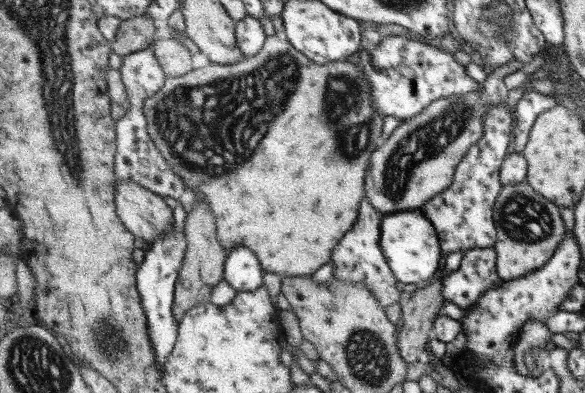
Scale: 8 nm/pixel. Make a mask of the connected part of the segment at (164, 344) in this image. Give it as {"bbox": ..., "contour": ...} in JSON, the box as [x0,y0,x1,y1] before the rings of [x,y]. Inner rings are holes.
{"bbox":[138,205,187,373],"contour":[[[177,205],[174,211],[175,230],[167,236],[161,236],[159,240],[149,243],[145,260],[138,265],[138,290],[142,294],[143,309],[146,310],[147,321],[150,325],[150,337],[154,343],[158,366],[162,369],[162,373],[164,373],[164,367],[175,348],[175,342],[179,335],[179,321],[175,319],[173,304],[176,283],[179,281],[180,269],[183,267],[185,253],[187,253],[187,238],[185,238],[187,214],[181,205]]]}

